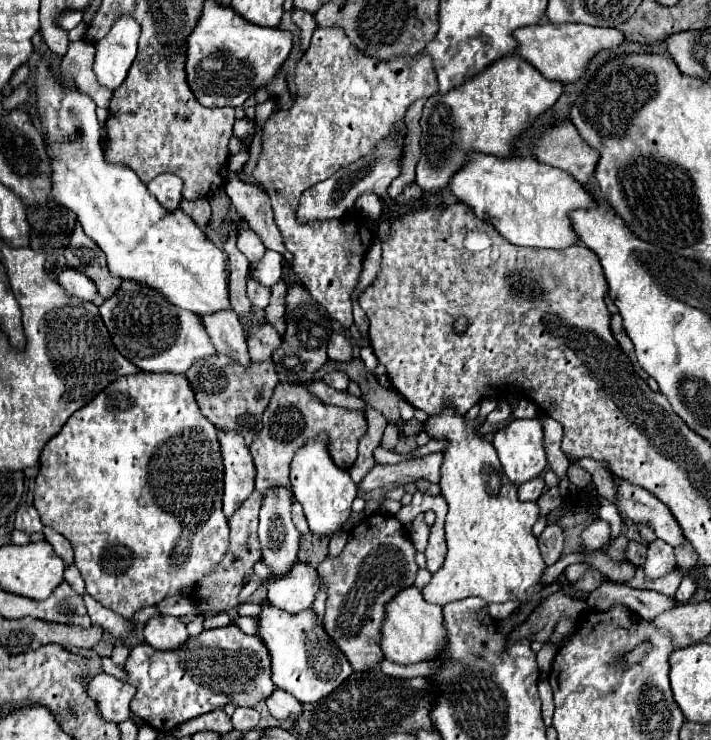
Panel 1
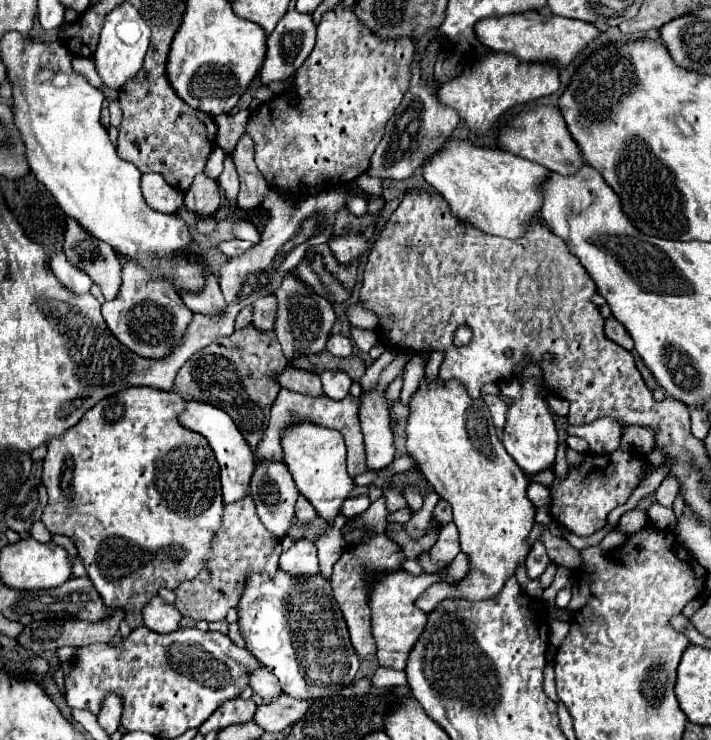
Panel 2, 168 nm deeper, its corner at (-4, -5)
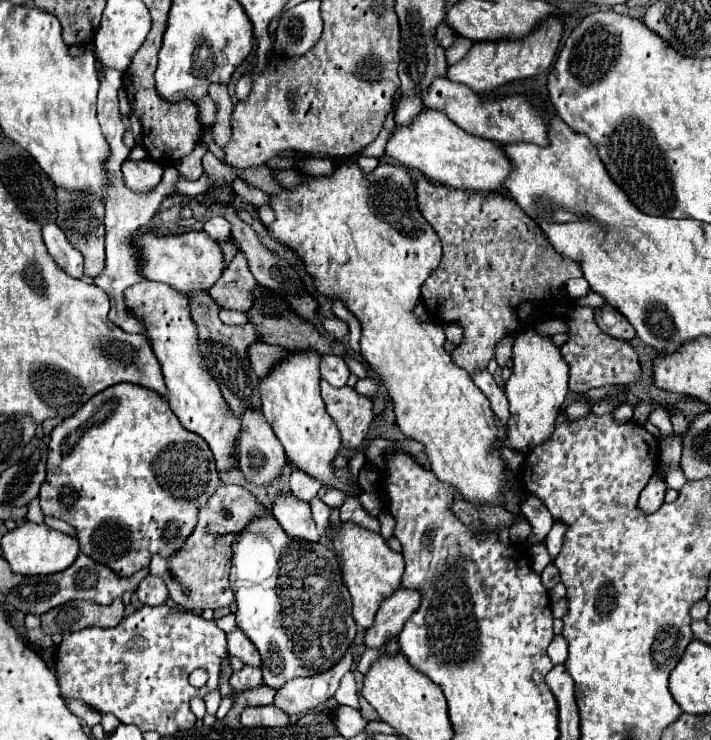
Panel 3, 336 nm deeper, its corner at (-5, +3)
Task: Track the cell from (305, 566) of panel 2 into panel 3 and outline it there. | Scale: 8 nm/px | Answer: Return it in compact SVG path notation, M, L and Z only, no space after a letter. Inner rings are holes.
M279 496L273 506L273 516L283 526L287 536L307 542L317 542L319 534L311 518L311 508L307 502L297 500L295 496Z

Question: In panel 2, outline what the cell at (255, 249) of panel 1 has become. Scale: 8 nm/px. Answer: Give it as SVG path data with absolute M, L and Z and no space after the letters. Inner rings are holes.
M232 238L232 240L224 240L218 244L218 248L228 256L228 258L234 258L234 256L242 256L248 248L252 246L252 242L246 242L246 240L238 240L238 238Z

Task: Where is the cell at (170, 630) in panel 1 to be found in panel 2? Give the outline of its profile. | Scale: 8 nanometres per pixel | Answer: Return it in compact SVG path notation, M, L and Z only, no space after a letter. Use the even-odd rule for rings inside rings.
M154 596L144 608L142 608L142 616L144 616L144 624L160 634L172 632L176 628L180 628L180 612L168 604L166 600L162 600L160 596Z

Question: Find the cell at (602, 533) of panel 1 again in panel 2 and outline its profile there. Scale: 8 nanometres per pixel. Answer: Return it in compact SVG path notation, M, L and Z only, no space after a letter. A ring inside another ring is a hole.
M638 508L626 512L626 514L620 518L620 522L618 522L620 530L626 532L626 534L638 532L638 530L642 530L646 524L648 524L648 512L646 512L646 510L638 510Z

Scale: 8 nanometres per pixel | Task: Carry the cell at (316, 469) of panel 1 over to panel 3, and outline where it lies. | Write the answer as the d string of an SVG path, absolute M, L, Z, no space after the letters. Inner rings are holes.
M311 350L297 352L289 360L283 360L279 368L275 366L271 374L261 380L261 402L263 416L283 444L289 462L301 472L309 472L309 476L323 486L329 486L335 478L333 460L341 448L341 432L325 412L319 394L319 356Z

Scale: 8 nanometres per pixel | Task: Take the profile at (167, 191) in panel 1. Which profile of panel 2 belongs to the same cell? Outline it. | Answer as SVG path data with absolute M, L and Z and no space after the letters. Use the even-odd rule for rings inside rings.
M142 174L140 188L146 204L158 212L172 214L182 204L182 192L166 184L166 180L158 174Z

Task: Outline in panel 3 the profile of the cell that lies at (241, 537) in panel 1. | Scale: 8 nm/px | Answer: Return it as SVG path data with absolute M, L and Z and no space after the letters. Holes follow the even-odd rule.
M219 486L219 490L209 498L207 506L199 510L197 528L187 538L185 546L169 560L155 556L155 560L151 560L149 572L153 576L163 578L163 582L169 588L171 600L185 610L217 610L223 606L231 606L231 546L235 542L235 536L243 532L243 528L259 516L271 516L271 508L263 506L249 490L245 490L243 486Z

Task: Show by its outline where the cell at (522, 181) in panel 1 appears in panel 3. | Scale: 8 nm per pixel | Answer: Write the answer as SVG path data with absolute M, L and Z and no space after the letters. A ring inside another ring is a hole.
M423 110L409 126L395 130L391 140L387 142L385 154L409 168L421 170L433 182L441 182L457 190L473 190L483 194L501 192L513 168L503 150L503 144L467 134L453 120L437 110Z

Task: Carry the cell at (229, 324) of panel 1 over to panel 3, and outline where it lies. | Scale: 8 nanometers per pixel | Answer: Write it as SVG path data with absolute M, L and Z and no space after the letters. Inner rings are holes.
M203 230L175 234L175 236L155 236L155 234L143 232L135 242L143 256L143 276L155 282L171 284L187 298L193 292L209 290L221 278L225 268L219 244L213 238L209 238Z

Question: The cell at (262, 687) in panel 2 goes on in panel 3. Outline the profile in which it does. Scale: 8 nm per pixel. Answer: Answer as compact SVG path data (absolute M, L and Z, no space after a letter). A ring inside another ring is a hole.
M239 628L227 636L227 646L229 646L229 654L239 658L243 664L255 664L255 668L261 666L261 656L255 644Z

